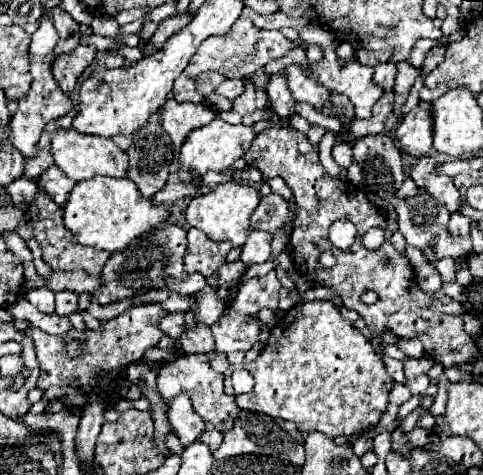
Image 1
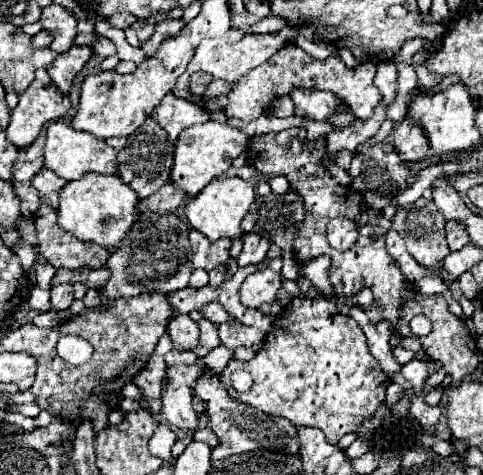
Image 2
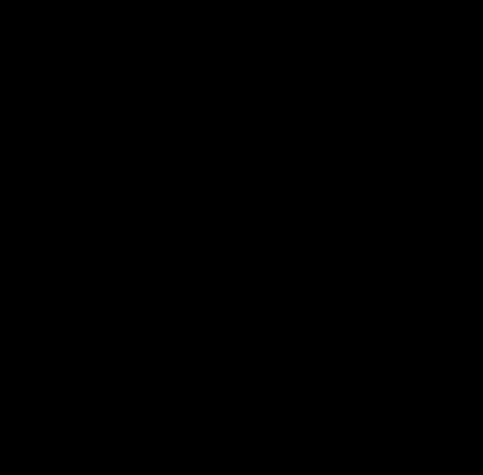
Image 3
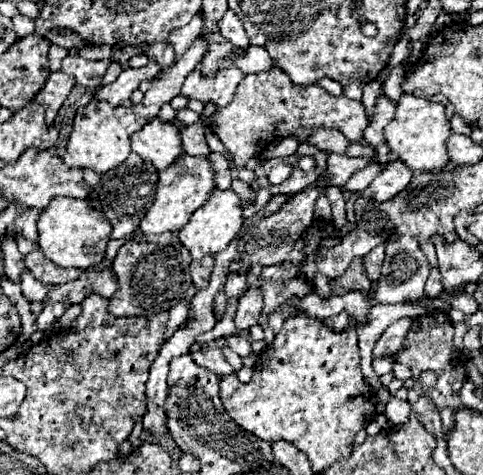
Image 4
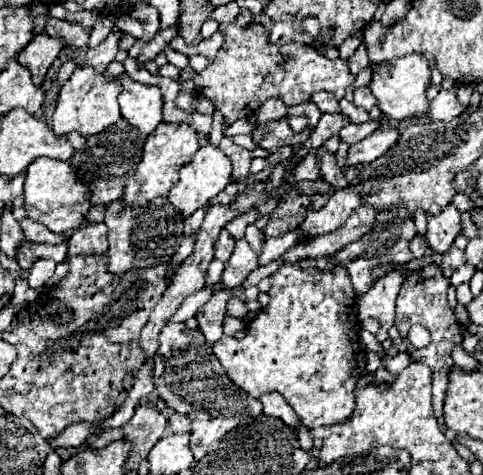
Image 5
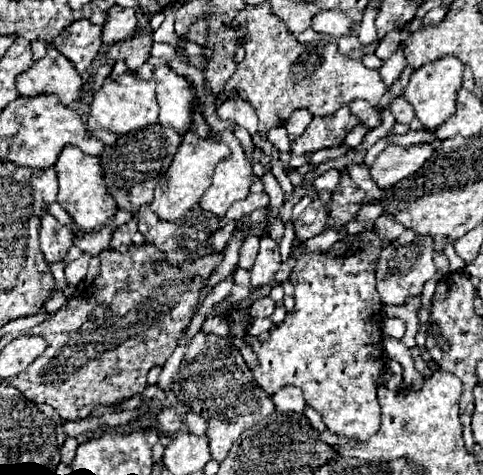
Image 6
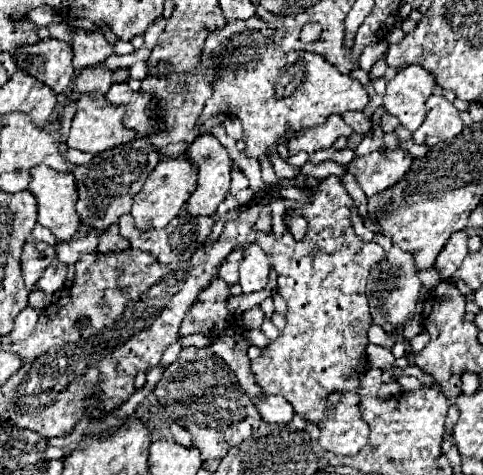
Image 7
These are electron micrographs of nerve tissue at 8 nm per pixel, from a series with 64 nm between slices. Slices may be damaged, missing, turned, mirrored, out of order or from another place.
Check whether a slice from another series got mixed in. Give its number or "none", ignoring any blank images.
none

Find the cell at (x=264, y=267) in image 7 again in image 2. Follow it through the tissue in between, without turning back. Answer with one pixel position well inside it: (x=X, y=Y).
(x=261, y=287)

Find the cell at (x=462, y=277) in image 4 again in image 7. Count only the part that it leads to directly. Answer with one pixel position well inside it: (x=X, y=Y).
(x=451, y=258)

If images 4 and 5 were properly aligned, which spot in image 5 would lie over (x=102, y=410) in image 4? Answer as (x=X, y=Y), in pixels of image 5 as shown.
(x=96, y=372)

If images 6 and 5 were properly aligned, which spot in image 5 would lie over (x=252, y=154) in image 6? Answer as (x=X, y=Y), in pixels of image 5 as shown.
(x=222, y=147)

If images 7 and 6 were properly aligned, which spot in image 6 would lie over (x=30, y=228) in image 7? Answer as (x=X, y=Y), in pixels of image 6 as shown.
(x=49, y=211)

